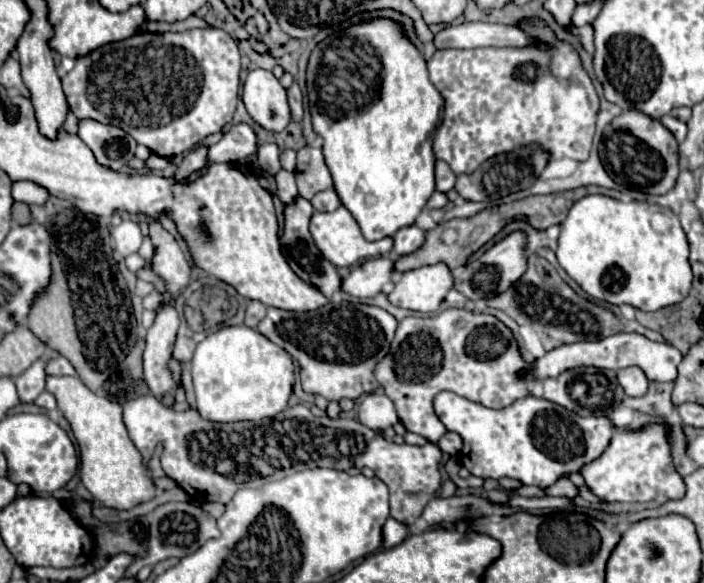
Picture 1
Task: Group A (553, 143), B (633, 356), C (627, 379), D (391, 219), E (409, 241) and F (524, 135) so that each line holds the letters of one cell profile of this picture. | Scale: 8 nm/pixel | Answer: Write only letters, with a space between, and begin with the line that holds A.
A F
B
C
D
E

